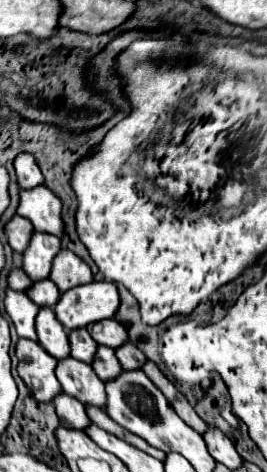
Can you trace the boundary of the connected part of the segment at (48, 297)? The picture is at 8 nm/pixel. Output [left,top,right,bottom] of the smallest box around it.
[26,279,60,307]

